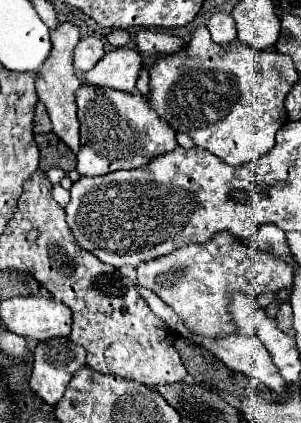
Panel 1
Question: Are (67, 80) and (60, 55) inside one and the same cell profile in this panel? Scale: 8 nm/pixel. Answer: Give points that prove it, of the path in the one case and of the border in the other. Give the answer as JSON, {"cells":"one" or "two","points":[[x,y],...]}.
{"cells":"one","points":[[62,68]]}

